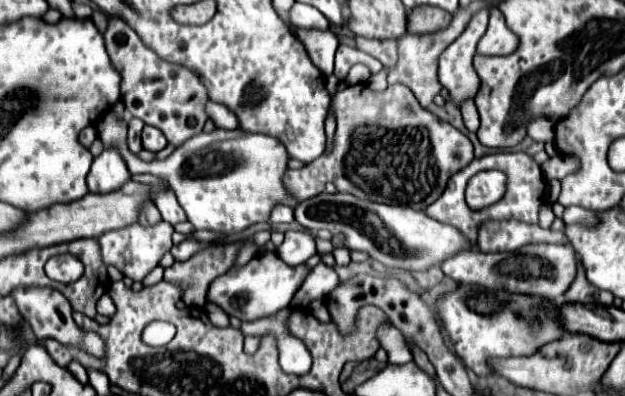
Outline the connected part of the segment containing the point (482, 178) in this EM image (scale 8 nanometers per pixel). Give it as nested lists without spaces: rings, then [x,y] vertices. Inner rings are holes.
[[[484,170],[470,178],[466,202],[472,210],[482,210],[496,204],[506,190],[506,174],[500,170]]]

